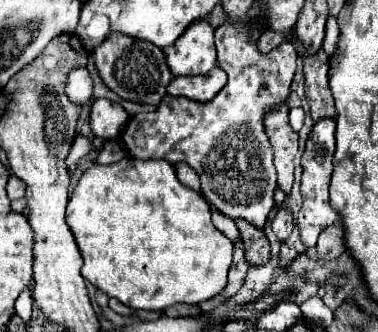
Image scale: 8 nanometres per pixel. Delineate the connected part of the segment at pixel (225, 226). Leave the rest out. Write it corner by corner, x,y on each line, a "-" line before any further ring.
211,206
211,214
213,214
213,224
215,224
225,236
229,236
233,242
239,240
239,230
237,230
237,226
235,226
235,222
233,222
231,218
225,218
225,214
213,210
213,206

